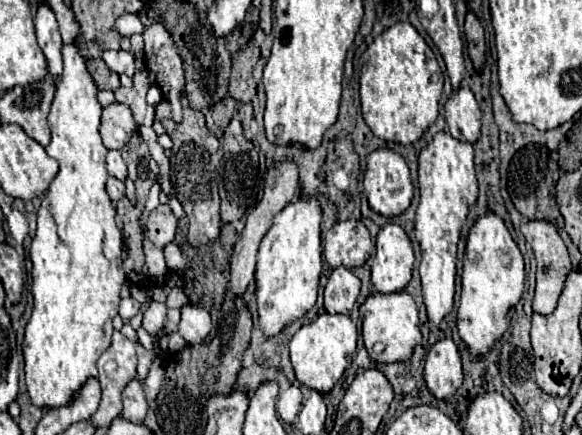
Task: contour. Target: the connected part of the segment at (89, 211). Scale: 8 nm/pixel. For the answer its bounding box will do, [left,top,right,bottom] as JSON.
[24,43,126,407]

